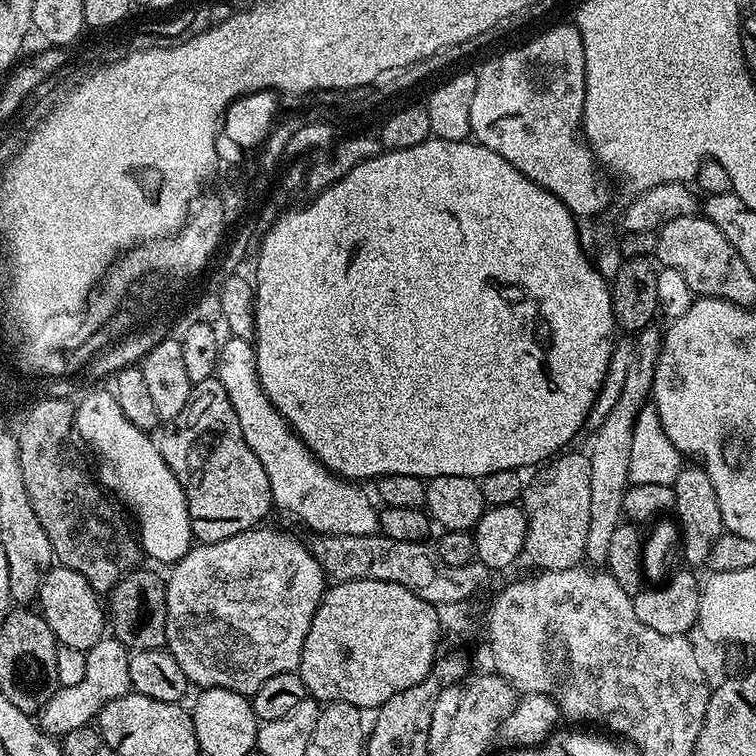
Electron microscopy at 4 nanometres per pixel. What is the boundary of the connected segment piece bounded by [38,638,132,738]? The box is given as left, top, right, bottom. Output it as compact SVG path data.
M105 638L89 648L84 657L84 677L69 688L61 687L50 702L39 713L38 724L45 732L56 738L63 737L70 730L89 727L94 718L99 717L100 711L112 700L119 696L127 696L131 686L130 652L121 640Z

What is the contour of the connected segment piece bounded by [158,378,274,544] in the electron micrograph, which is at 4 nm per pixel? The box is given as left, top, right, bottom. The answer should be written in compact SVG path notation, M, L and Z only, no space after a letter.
M219 378L203 380L192 385L192 393L176 416L171 417L168 433L164 441L159 441L161 454L168 463L170 470L177 476L188 503L189 518L192 523L192 535L199 543L213 544L219 540L230 538L234 534L244 532L248 528L255 528L268 511L274 508L270 482L266 478L266 470L262 462L246 446L240 436L238 414L234 414L234 406L226 394Z

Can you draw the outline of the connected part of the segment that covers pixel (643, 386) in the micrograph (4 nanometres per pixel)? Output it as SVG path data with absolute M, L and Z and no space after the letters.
M656 326L644 328L635 337L636 362L629 370L622 396L616 401L614 410L606 415L606 420L591 433L586 455L590 462L590 530L586 530L584 555L587 563L600 566L607 561L610 538L622 522L624 516L624 495L630 487L630 450L634 450L634 428L638 414L649 403L654 382L654 370L664 344L664 332Z

